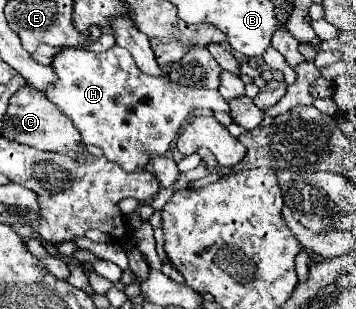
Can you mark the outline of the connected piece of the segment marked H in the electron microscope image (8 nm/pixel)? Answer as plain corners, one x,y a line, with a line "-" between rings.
114,46
106,52
92,52
86,48
60,48
52,58
52,70
56,80
48,84
46,92
42,92
64,116
72,120
76,130
82,136
84,144
94,144
104,150
104,156
128,172
134,168
142,168
148,164
152,154
164,154
172,140
178,136
180,126
186,122
188,114
194,108
208,108
208,110
222,110
228,112
226,100
216,90
208,88
188,88
174,80
166,80
164,76
150,76
144,74
136,64
130,52
120,46

